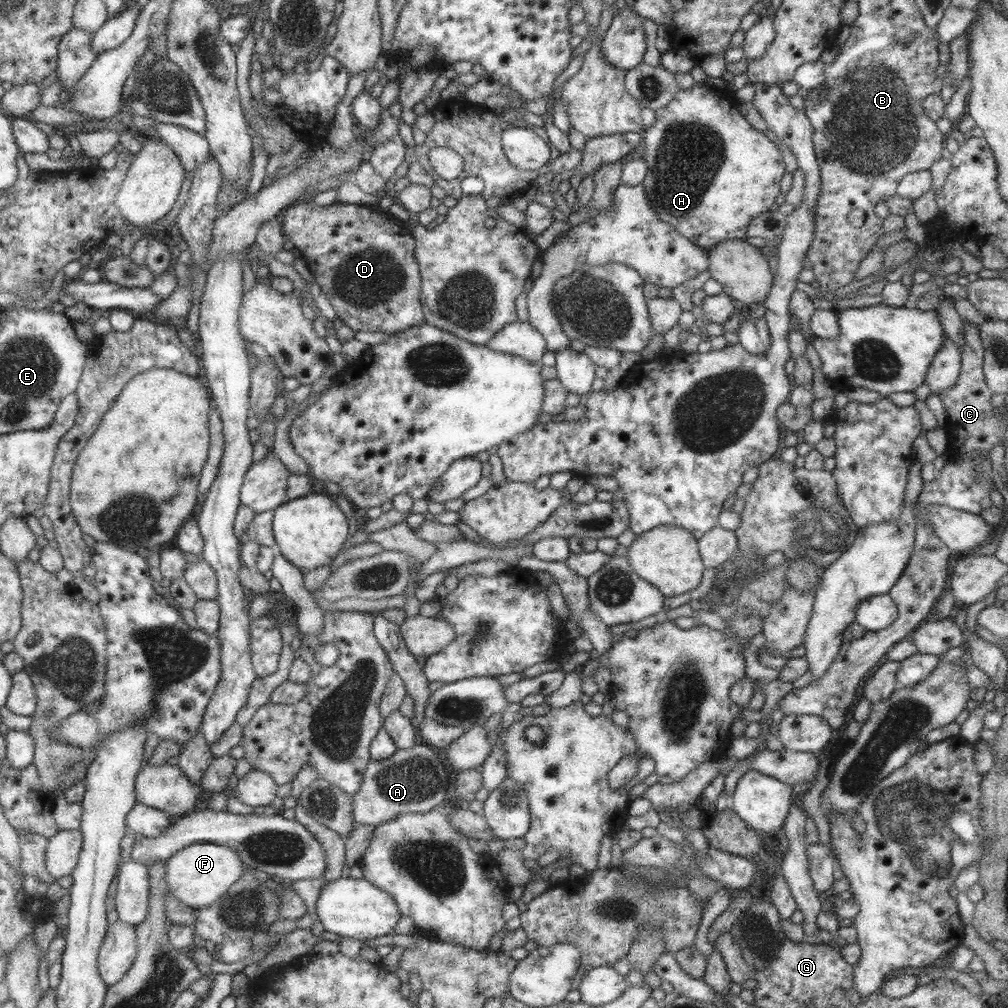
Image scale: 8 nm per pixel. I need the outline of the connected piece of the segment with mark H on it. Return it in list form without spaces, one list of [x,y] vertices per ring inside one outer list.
[[[693,84],[690,88],[679,89],[675,93],[675,96],[663,108],[655,110],[654,123],[644,128],[641,132],[644,145],[643,154],[645,154],[642,158],[647,165],[646,175],[641,184],[643,185],[643,190],[645,190],[645,196],[649,200],[649,204],[653,208],[653,212],[661,218],[661,222],[667,222],[667,224],[673,226],[689,242],[695,242],[697,246],[701,246],[701,248],[707,250],[711,246],[715,246],[717,242],[723,242],[723,240],[733,240],[735,238],[744,240],[746,238],[745,230],[747,230],[747,224],[751,222],[751,219],[769,210],[769,207],[775,204],[775,197],[780,194],[779,181],[781,180],[781,176],[786,172],[777,146],[773,144],[774,142],[770,142],[764,136],[763,132],[759,132],[749,125],[745,118],[738,112],[738,103],[732,90],[709,87],[703,84]]]

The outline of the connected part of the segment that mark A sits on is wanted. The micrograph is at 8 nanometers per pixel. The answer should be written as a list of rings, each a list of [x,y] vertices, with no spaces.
[[[415,742],[415,745],[409,749],[397,749],[391,756],[380,761],[370,760],[366,764],[361,784],[351,798],[354,827],[373,826],[375,828],[375,826],[388,822],[389,819],[396,818],[401,814],[431,811],[437,804],[445,802],[443,798],[445,798],[448,783],[447,766],[443,764],[443,756],[432,750],[431,746],[425,742]]]

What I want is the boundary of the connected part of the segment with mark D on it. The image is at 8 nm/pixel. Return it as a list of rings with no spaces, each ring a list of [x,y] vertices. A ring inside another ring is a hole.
[[[310,199],[293,202],[285,208],[282,220],[282,232],[293,243],[315,282],[325,293],[337,318],[352,331],[381,331],[399,334],[401,330],[423,324],[424,316],[419,301],[420,274],[415,261],[414,238],[408,226],[388,212],[372,208],[371,205],[331,203],[318,206]]]

